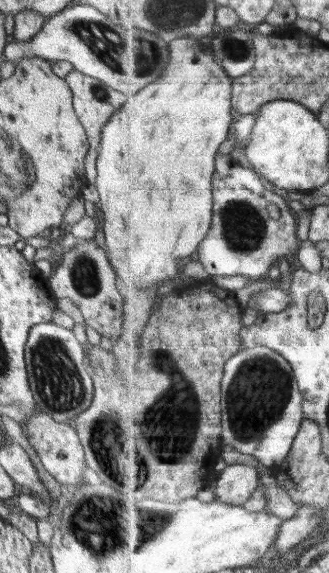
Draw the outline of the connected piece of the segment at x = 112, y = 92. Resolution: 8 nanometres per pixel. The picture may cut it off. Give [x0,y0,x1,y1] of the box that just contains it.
[65,70,124,149]

